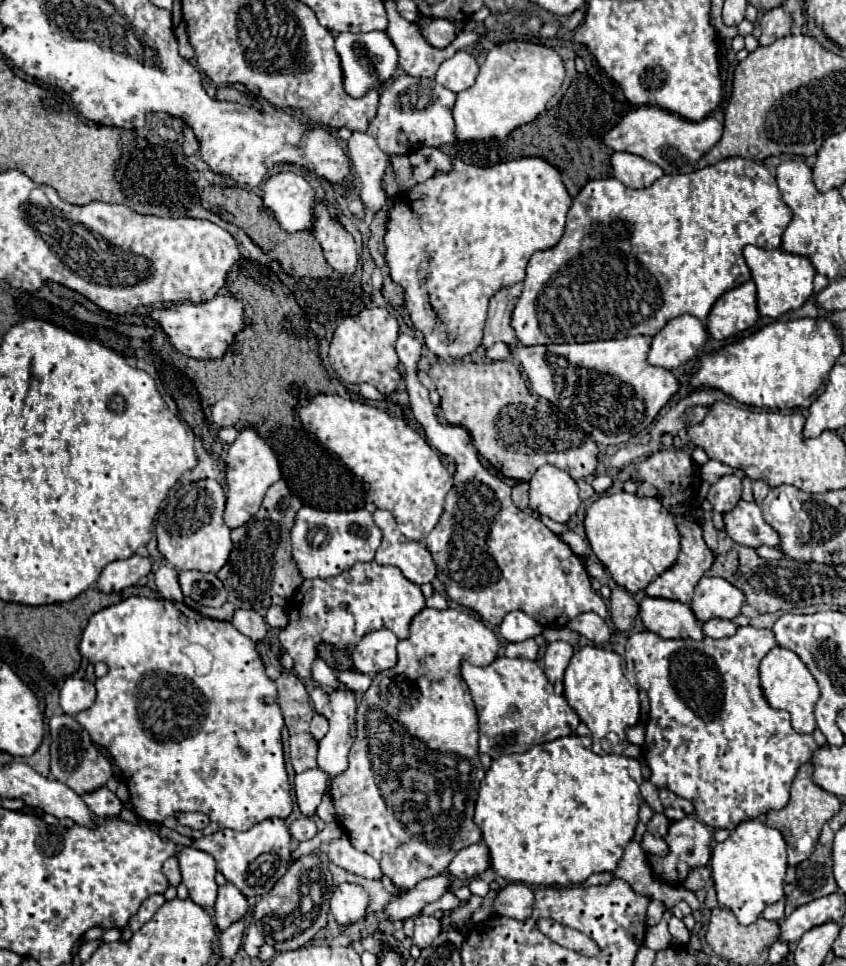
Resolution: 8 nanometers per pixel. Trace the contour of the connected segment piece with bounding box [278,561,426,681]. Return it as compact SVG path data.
M376 561L356 563L348 571L326 579L304 579L288 607L288 625L280 629L280 645L294 659L294 671L300 679L312 677L312 663L318 657L318 645L328 643L336 651L352 653L358 641L378 629L390 629L398 639L408 637L412 617L426 607L418 585L410 583L398 567L378 565Z

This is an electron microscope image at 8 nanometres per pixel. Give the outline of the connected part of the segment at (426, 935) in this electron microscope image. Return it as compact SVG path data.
M432 915L414 917L414 945L424 949L440 935L440 921Z

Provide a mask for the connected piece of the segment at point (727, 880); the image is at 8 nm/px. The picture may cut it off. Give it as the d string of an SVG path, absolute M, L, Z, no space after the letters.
M758 819L742 821L732 835L714 845L712 851L712 879L720 907L730 909L740 925L754 923L762 911L784 897L786 877L786 841L782 833Z

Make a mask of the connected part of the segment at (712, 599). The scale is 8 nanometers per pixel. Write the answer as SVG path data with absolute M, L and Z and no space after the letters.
M702 577L694 589L690 611L704 623L710 619L734 619L740 615L744 595L722 577Z

